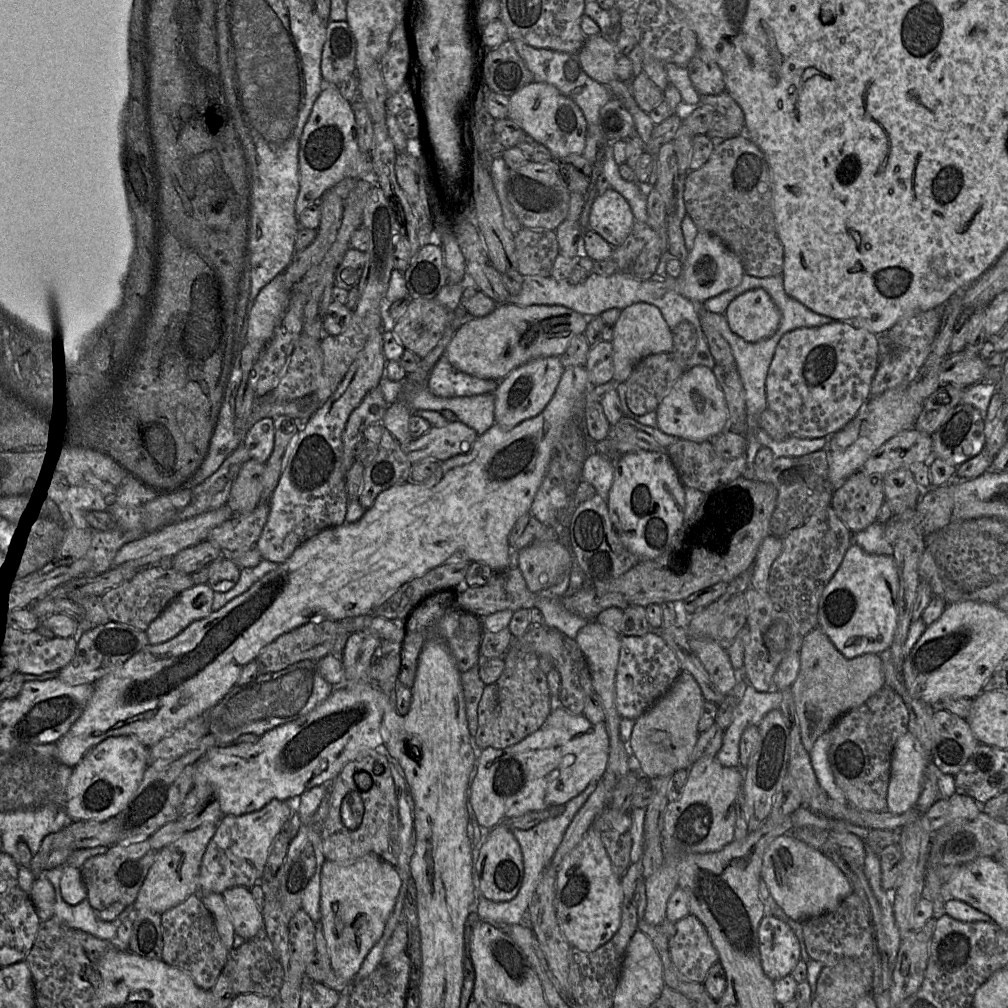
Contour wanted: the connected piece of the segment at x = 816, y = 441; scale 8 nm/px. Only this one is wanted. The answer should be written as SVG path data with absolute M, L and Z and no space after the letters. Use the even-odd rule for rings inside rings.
M759 429L756 431L756 437L762 447L770 448L775 458L778 457L800 457L821 449L827 450L827 438L795 438L787 437L784 440L777 441L770 438L766 432Z

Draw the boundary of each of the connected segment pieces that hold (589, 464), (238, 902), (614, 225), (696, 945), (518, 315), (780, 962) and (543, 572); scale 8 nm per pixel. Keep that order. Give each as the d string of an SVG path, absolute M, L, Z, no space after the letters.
M590 452L583 469L582 480L594 486L596 493L607 500L612 487L615 464L598 452Z
M236 886L225 890L221 895L227 906L236 936L244 941L256 937L263 928L263 916L250 890Z
M611 187L597 195L590 211L589 229L602 236L614 248L629 236L635 218L627 200Z
M688 915L675 922L676 932L668 940L671 961L688 980L703 984L719 955L700 920Z
M497 304L496 309L482 318L472 318L459 327L449 342L444 355L457 370L481 379L501 381L517 367L537 358L560 357L571 340L585 332L588 318L561 305Z
M765 915L759 925L762 968L773 981L791 974L801 958L804 942L784 920Z
M537 541L519 551L518 568L528 589L536 593L557 584L567 573L569 573L570 578L572 562L572 552L561 542Z

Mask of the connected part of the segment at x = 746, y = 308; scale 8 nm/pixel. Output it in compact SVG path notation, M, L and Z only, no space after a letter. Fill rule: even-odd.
M762 288L746 291L734 298L724 316L731 330L748 342L771 337L781 322L780 310Z

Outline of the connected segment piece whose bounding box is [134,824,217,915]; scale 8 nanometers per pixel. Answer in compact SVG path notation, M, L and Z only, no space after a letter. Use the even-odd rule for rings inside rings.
M205 824L185 832L159 851L139 890L134 910L150 910L162 915L191 895L199 894L200 866L207 846L216 833L217 825Z

